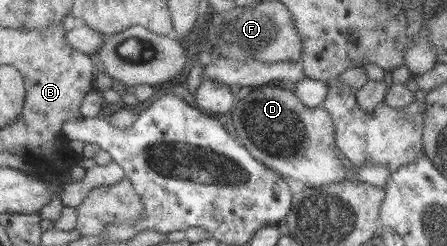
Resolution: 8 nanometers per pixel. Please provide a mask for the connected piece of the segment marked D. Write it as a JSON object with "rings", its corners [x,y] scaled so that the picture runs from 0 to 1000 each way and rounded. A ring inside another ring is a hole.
{"rings":[[[582,350],[562,362],[539,411],[526,419],[515,496],[530,545],[526,561],[553,606],[566,646],[638,728],[671,736],[682,756],[709,760],[747,748],[772,728],[774,683],[749,618],[747,524],[736,459],[718,435],[685,435],[669,415],[655,370],[624,354]]]}

